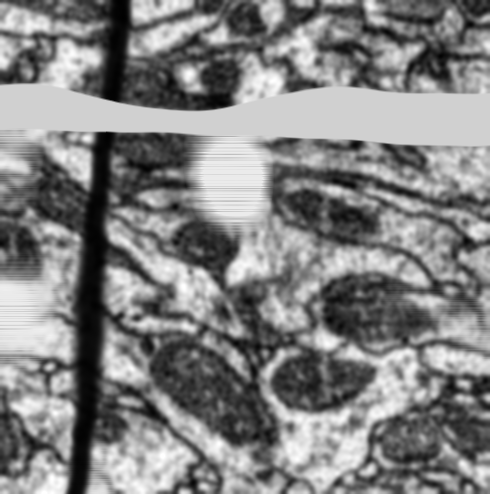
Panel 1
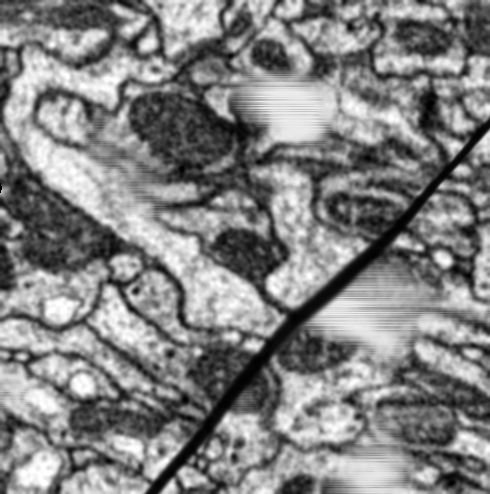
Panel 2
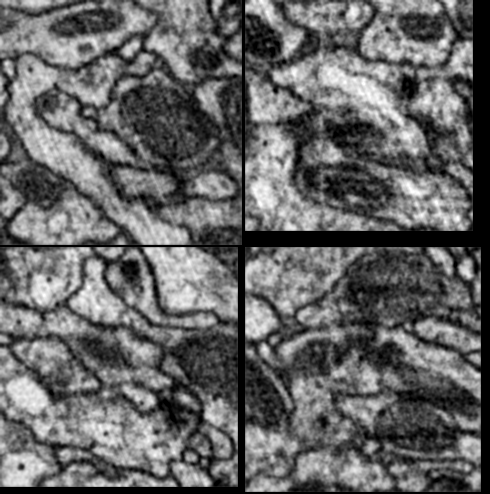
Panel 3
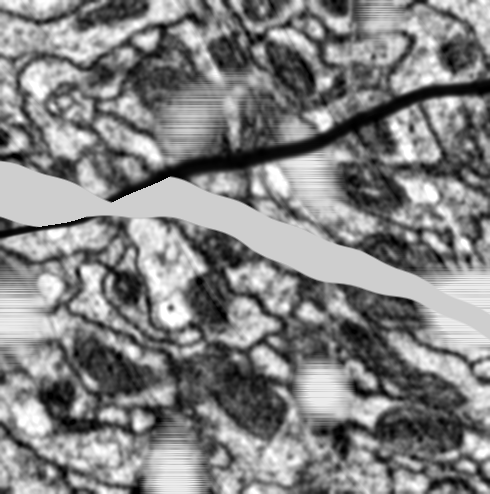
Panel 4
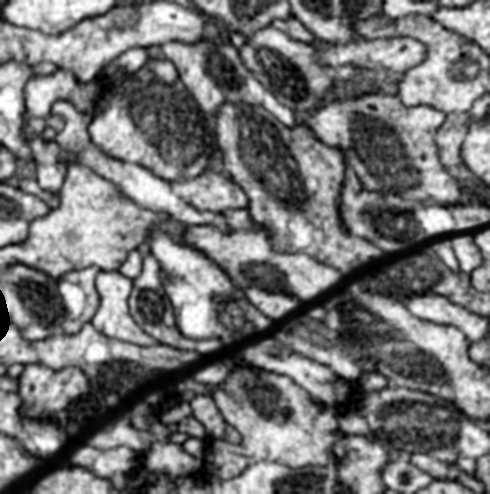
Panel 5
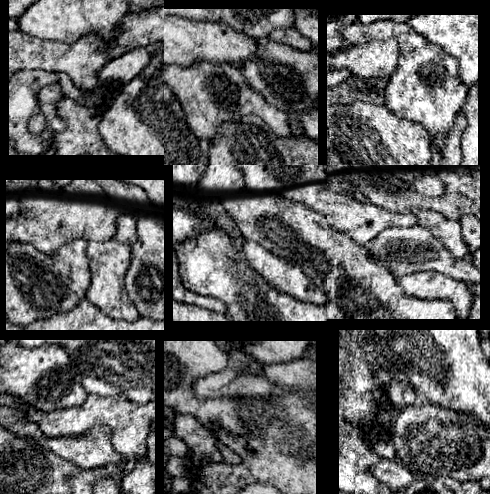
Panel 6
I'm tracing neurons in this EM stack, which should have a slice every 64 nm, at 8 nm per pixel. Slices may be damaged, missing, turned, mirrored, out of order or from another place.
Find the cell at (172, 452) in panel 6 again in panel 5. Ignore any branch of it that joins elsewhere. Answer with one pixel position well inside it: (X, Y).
(195, 429)

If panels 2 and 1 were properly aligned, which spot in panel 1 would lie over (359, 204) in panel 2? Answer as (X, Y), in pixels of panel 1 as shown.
(332, 202)

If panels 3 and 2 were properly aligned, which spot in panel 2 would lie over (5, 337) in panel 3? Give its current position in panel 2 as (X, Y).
(21, 351)

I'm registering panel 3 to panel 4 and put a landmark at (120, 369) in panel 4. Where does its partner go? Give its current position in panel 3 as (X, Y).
(124, 356)

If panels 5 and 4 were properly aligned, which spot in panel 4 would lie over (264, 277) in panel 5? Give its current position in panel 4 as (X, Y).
(237, 252)

